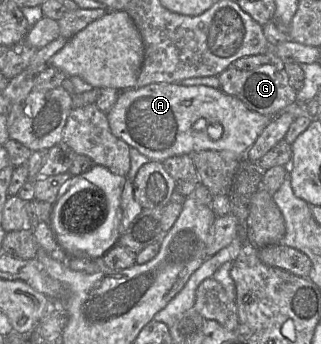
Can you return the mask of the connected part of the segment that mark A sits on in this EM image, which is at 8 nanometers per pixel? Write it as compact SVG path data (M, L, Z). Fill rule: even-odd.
M152 83L120 90L116 103L106 115L111 132L116 137L136 148L149 160L159 162L201 150L230 151L238 157L246 157L249 148L273 117L250 110L241 100L220 88L175 83ZM201 118L206 119L208 125L220 124L223 128L222 137L213 140L207 129L195 130L194 123Z

